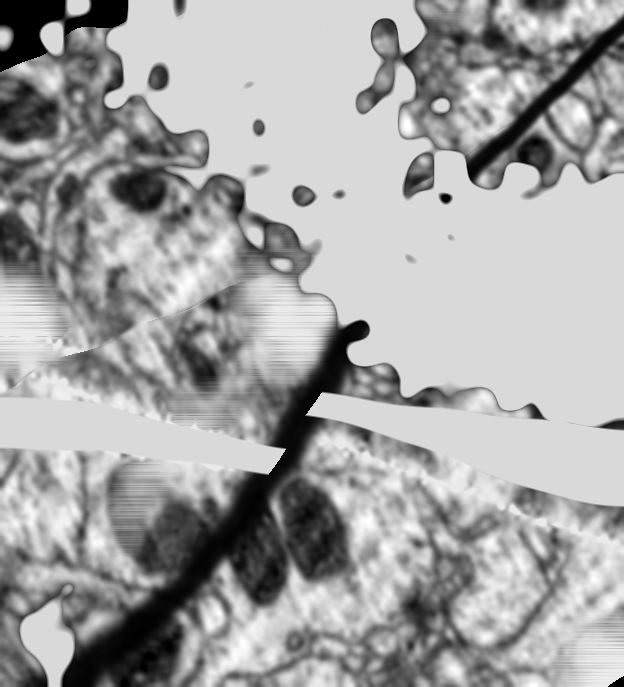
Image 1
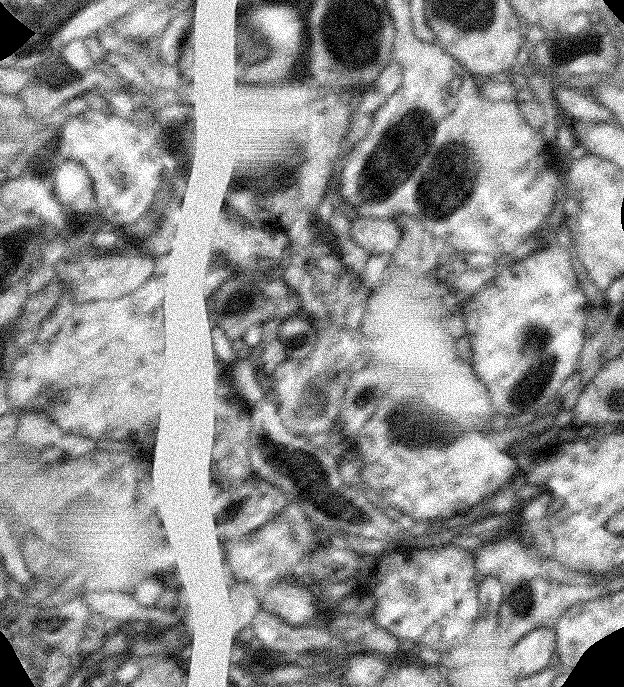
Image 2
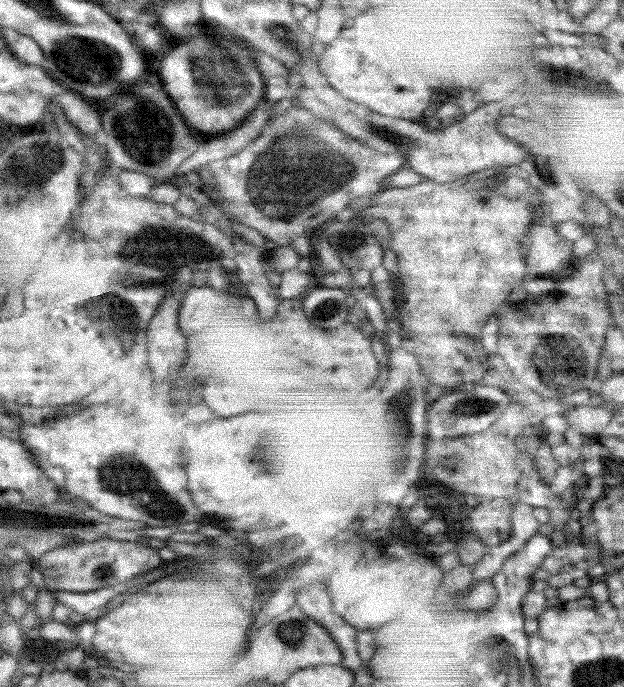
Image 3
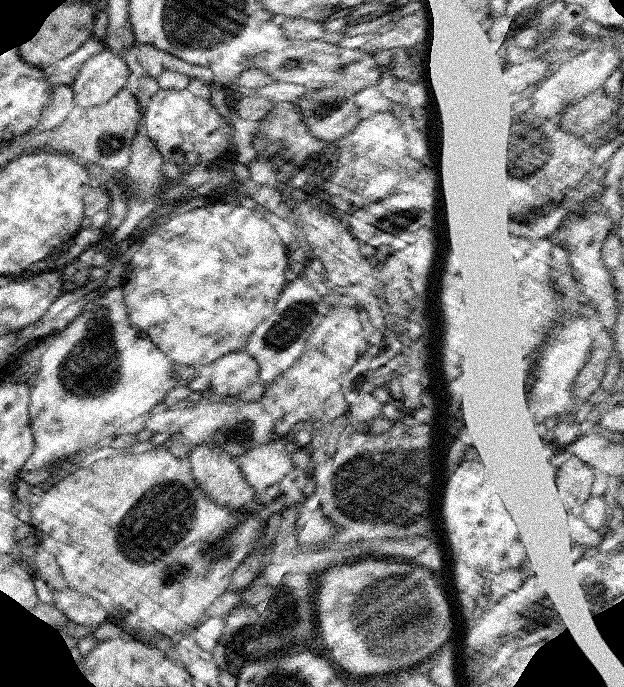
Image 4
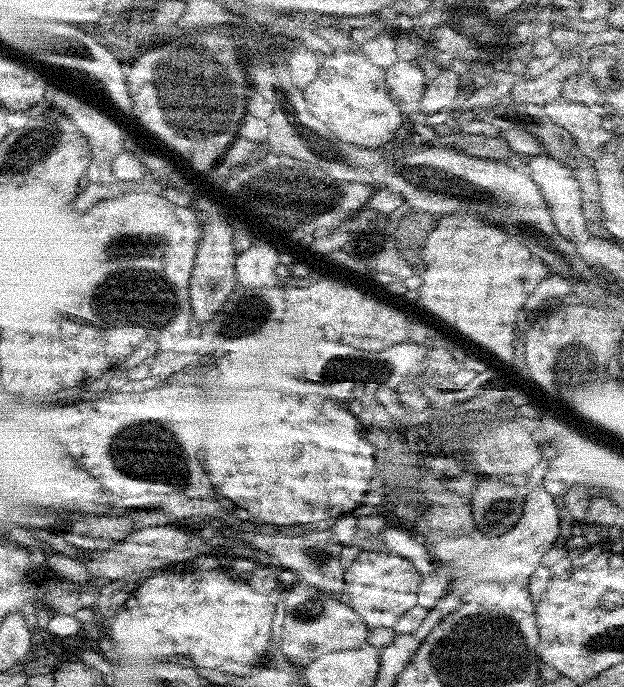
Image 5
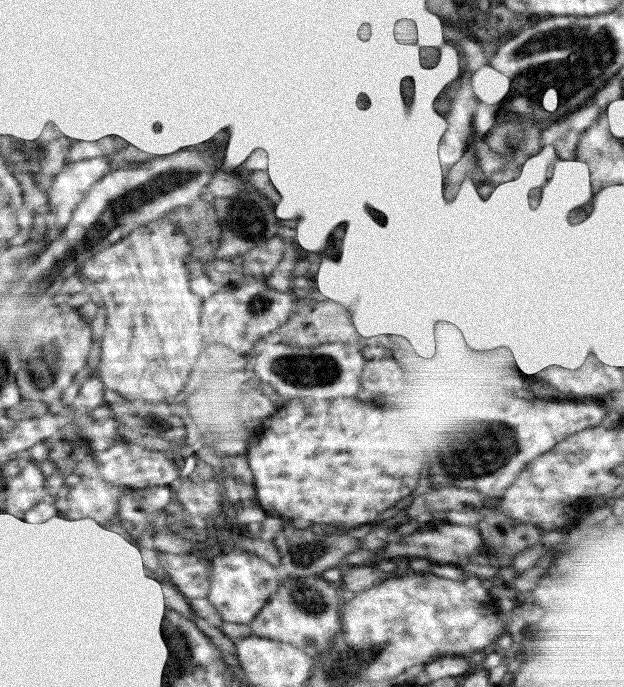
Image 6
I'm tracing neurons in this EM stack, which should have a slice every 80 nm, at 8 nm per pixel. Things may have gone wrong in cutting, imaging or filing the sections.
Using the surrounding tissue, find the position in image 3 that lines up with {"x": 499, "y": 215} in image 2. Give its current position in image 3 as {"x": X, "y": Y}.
{"x": 61, "y": 370}

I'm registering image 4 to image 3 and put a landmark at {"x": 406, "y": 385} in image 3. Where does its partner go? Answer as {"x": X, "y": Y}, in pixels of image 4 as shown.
{"x": 370, "y": 278}

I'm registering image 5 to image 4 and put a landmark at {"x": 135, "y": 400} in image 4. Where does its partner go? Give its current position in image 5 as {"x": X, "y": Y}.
{"x": 154, "y": 403}

